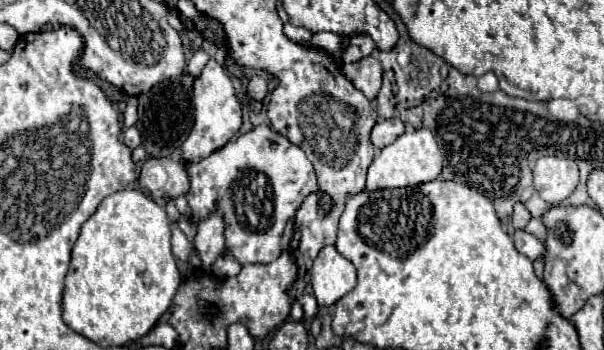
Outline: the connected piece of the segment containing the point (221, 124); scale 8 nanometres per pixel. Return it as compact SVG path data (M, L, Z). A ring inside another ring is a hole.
M214 58L204 66L202 74L194 82L194 108L196 108L196 118L194 118L194 128L186 142L182 144L182 158L184 162L196 164L204 158L208 158L212 152L228 144L232 136L236 136L240 124L242 124L242 106L236 100L234 86L228 78L225 67L218 64Z

